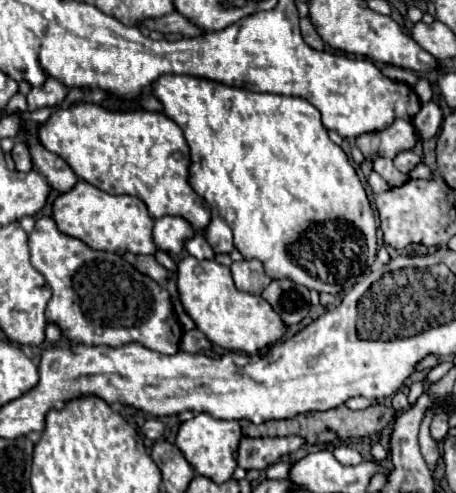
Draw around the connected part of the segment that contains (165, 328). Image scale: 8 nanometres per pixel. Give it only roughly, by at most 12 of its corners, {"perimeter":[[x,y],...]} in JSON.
{"perimeter":[[28,235],[68,341],[166,355],[184,329],[168,291],[124,257]]}

